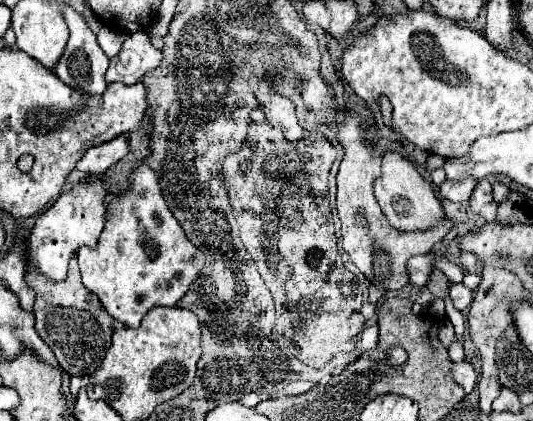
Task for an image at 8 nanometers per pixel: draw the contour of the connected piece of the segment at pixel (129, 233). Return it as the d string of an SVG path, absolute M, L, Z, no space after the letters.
M138 165L132 173L132 185L128 191L114 191L110 197L110 211L108 221L104 225L104 231L100 235L100 241L94 249L80 249L78 251L78 265L82 273L82 285L98 295L104 309L118 321L122 321L126 327L138 327L142 323L142 317L156 305L174 307L188 291L190 283L200 273L206 255L194 247L188 237L184 235L184 229L164 203L158 175L146 167Z

